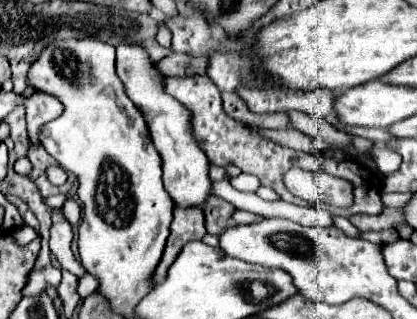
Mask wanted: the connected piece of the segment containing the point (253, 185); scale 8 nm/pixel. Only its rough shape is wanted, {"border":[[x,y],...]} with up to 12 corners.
{"border":[[250,174],[230,178],[240,192],[256,192],[260,180]]}

